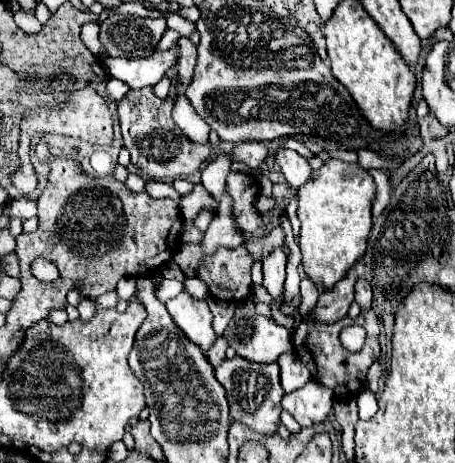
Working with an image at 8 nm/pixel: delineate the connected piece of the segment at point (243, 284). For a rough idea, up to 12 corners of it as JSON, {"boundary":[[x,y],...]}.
{"boundary":[[243,246],[205,256],[197,276],[217,300],[239,304],[251,292]]}

